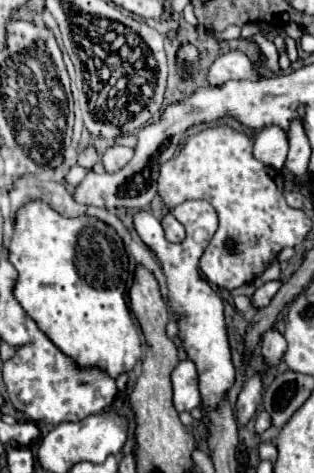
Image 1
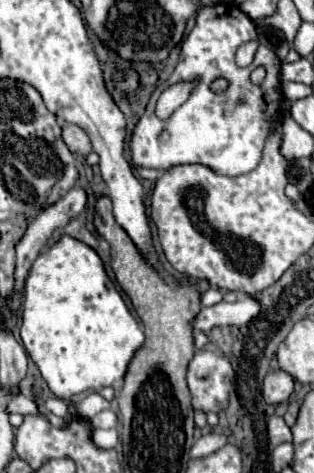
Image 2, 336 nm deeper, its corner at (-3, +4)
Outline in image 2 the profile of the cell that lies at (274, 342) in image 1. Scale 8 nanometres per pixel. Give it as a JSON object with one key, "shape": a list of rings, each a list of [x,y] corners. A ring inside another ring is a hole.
{"shape":[[[276,370],[276,372],[270,372],[268,378],[264,380],[262,394],[264,394],[266,404],[278,406],[278,404],[290,400],[292,390],[294,390],[294,380],[292,380],[292,376],[286,374],[286,372],[282,372],[282,370]]]}

